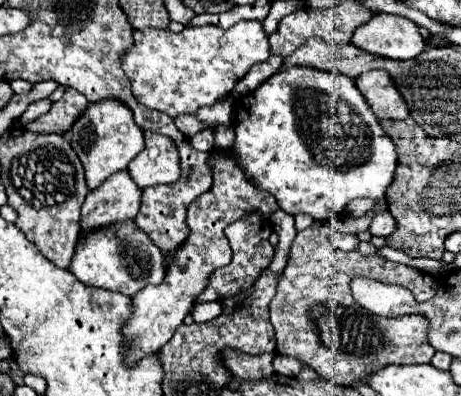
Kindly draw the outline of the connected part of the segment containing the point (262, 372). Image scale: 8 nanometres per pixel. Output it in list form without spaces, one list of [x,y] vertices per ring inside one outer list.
[[[223,350],[221,354],[221,366],[225,370],[231,370],[231,374],[239,376],[239,378],[251,378],[251,380],[259,380],[259,378],[267,378],[273,374],[273,366],[271,360],[275,358],[275,354],[261,354],[261,356],[251,356],[251,354],[243,354],[237,350]]]

